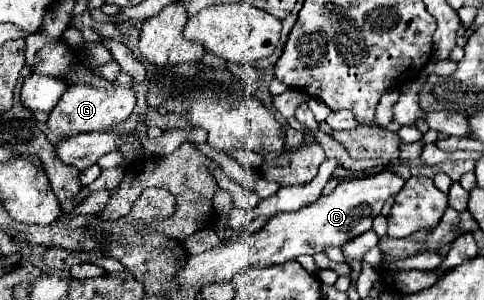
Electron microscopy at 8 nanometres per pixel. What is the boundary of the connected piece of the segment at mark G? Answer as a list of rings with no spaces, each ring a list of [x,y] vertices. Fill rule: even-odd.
[[[113,83],[111,89],[97,89],[93,85],[69,85],[55,109],[49,113],[47,127],[51,129],[53,135],[57,137],[73,137],[79,133],[89,133],[89,131],[107,131],[133,113],[135,107],[135,93],[131,87],[123,87]]]

